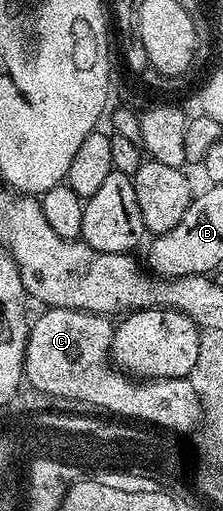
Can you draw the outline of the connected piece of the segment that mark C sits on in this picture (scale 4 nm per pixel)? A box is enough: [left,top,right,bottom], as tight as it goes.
[23,308,199,434]

